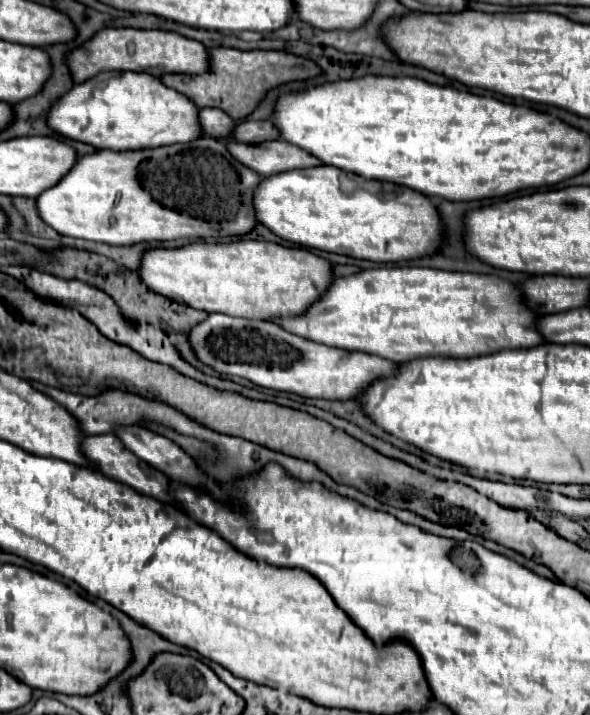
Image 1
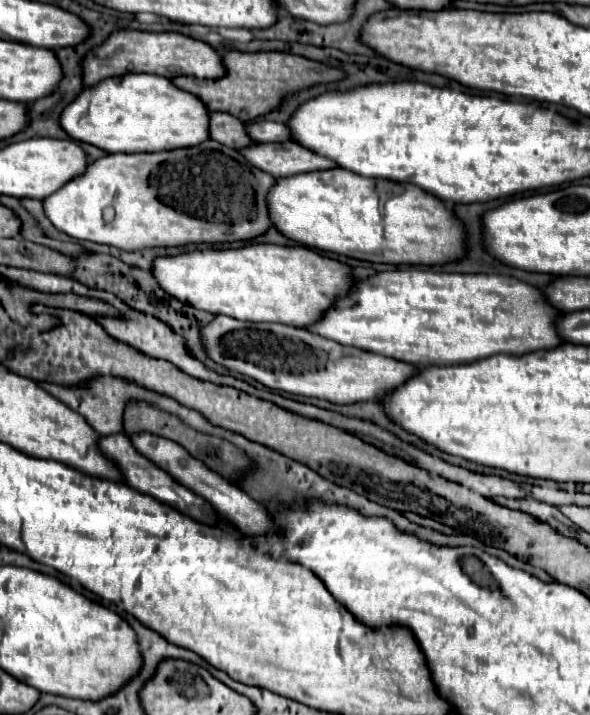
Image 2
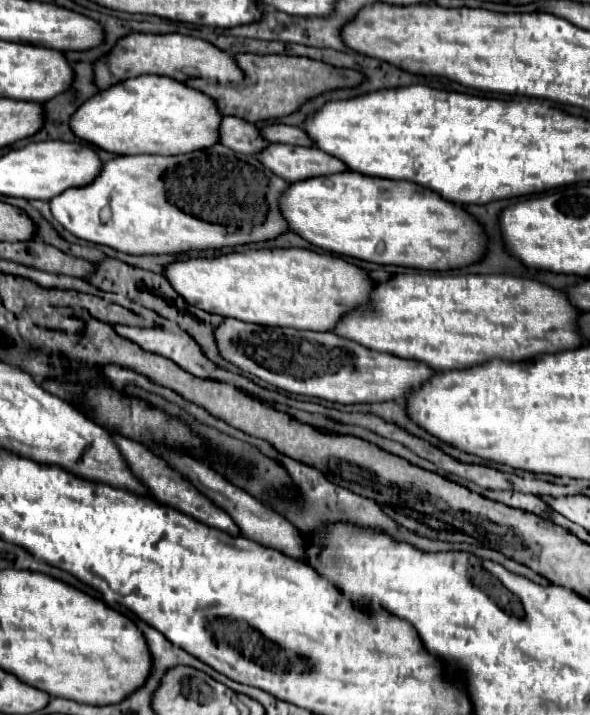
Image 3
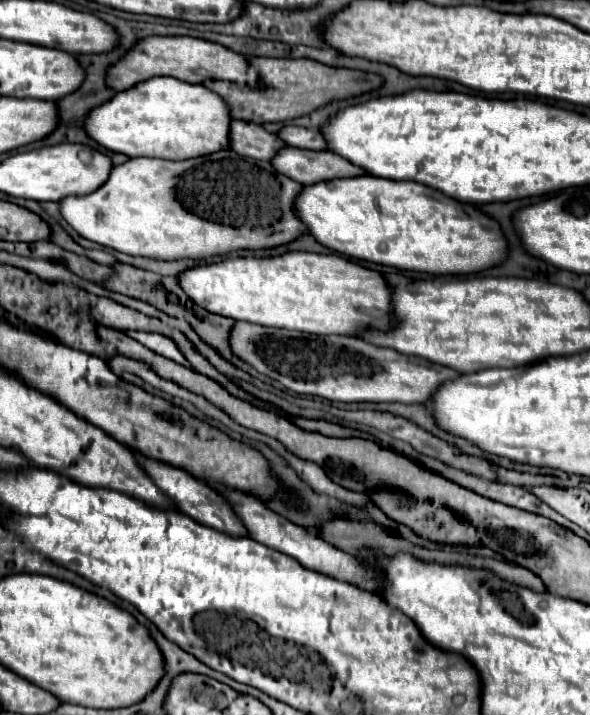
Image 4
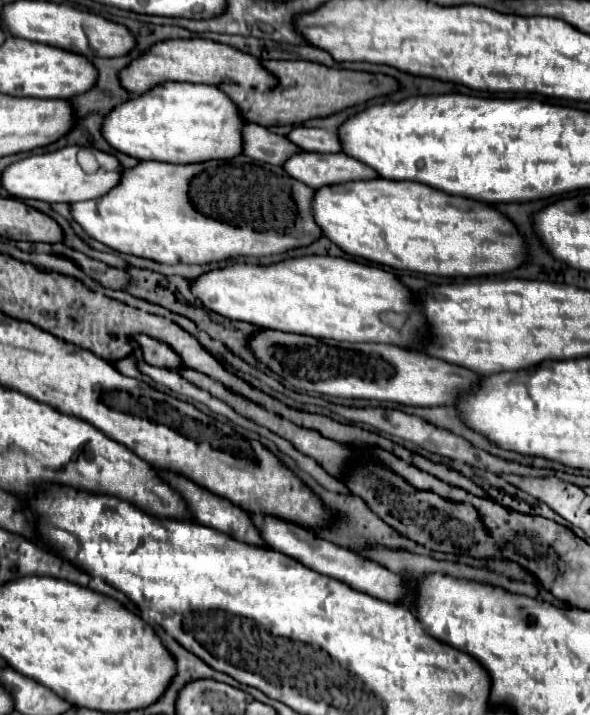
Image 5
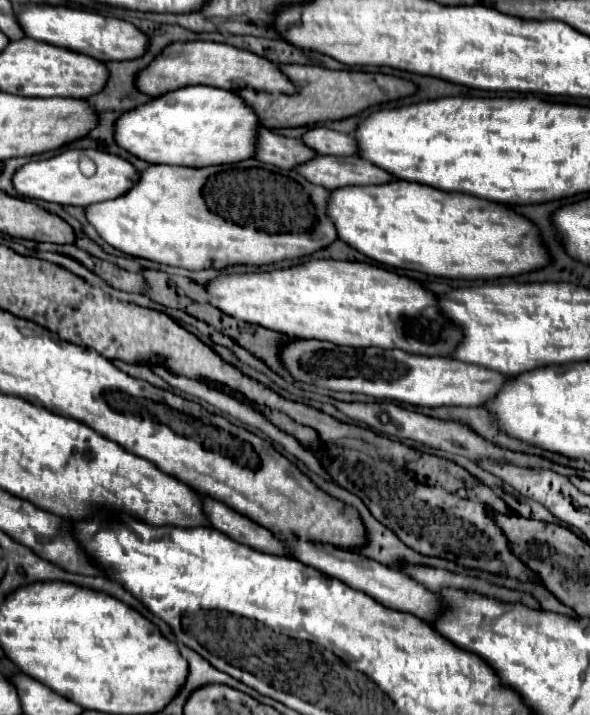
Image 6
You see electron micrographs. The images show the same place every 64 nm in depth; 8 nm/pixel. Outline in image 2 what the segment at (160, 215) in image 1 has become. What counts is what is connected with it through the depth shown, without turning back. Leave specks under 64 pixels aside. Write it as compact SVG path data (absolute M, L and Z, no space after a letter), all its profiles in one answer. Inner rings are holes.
M206 140L200 146L172 152L108 154L96 162L90 162L88 170L80 178L70 180L58 192L44 198L44 210L50 222L68 236L78 240L90 240L96 244L108 244L128 252L186 244L242 242L262 236L272 228L266 196L274 184L276 178L248 164L248 160L240 152L216 140ZM108 206L114 208L114 218L110 220L110 224L104 220L104 212Z

